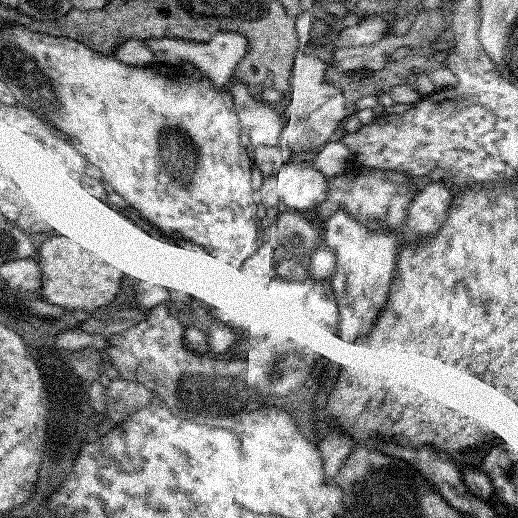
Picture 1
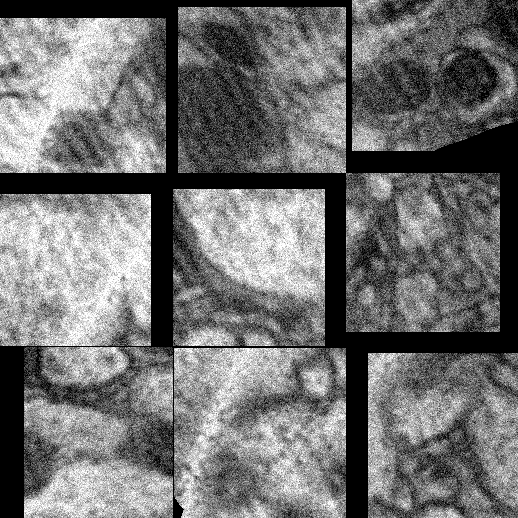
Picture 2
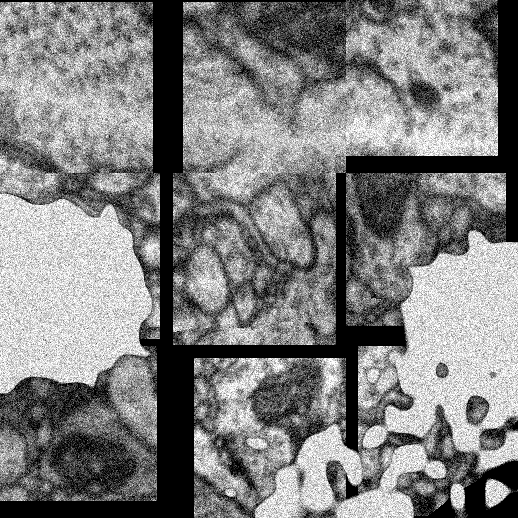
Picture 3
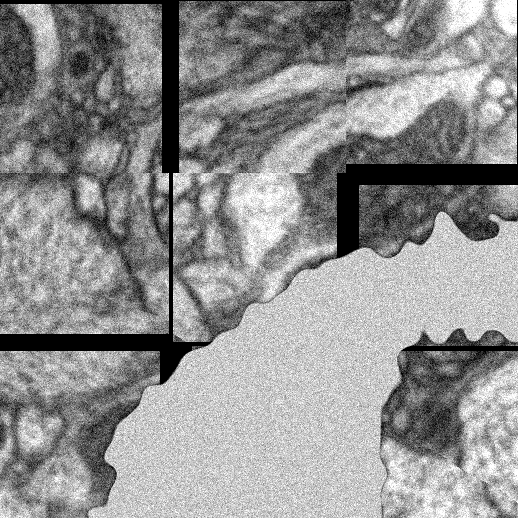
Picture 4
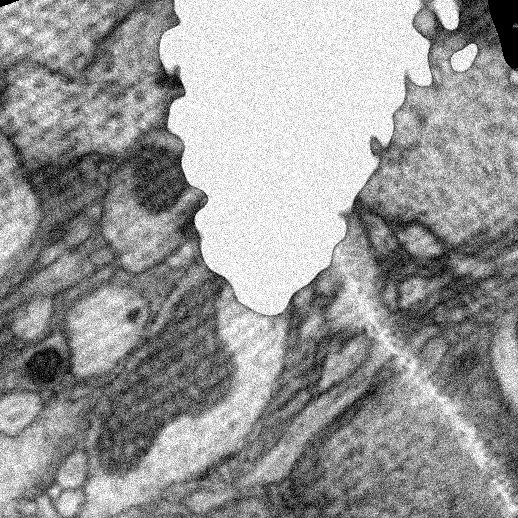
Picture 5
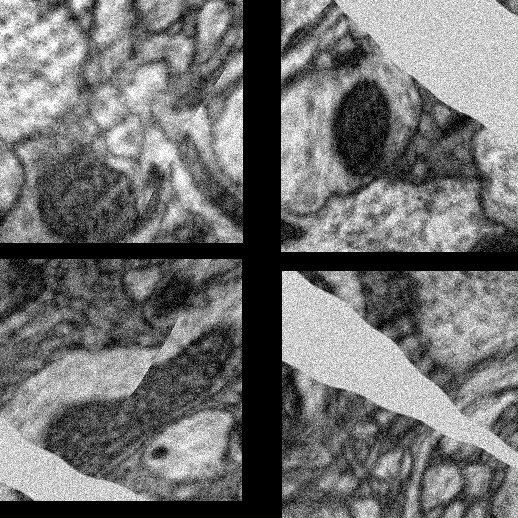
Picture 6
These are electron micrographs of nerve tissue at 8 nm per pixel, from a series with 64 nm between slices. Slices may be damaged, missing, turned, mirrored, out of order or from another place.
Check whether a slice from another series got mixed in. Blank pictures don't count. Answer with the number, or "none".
none

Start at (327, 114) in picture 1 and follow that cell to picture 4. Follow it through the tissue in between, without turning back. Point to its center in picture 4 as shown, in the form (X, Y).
(196, 134)

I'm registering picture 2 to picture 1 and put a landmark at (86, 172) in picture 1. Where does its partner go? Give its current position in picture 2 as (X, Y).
(119, 403)

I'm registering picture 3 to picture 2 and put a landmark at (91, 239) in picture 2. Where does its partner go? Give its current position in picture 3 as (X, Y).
(240, 115)

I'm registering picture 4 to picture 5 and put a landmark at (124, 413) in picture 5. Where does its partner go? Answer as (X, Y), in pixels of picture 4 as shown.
(434, 156)

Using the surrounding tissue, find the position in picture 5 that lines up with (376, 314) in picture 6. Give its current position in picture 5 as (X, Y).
(479, 358)

